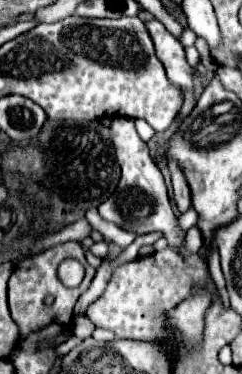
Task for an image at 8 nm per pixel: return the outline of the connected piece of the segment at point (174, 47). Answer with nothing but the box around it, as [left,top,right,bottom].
[146,21,196,129]

